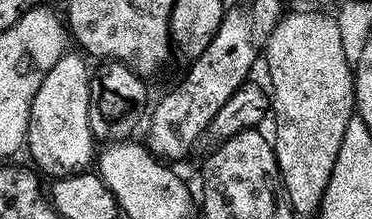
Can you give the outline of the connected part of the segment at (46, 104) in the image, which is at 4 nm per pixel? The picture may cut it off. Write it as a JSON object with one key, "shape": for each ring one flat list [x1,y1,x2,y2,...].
{"shape":[[67,51,60,61,45,75,44,81,38,86,36,97,33,98,32,109,29,113,29,129,26,134,26,149,34,161,33,166,41,173,50,175,49,178,62,178,85,170,89,162,94,159,96,140,92,135,89,124,89,87,90,67,87,67,87,58,78,51]]}

